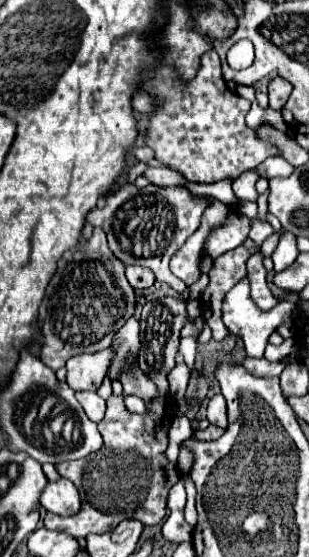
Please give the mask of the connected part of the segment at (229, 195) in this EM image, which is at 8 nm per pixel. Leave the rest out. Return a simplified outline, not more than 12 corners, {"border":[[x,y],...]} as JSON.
{"border":[[231,181],[213,185],[186,182],[182,186],[195,195],[215,197],[225,205],[237,207]]}

